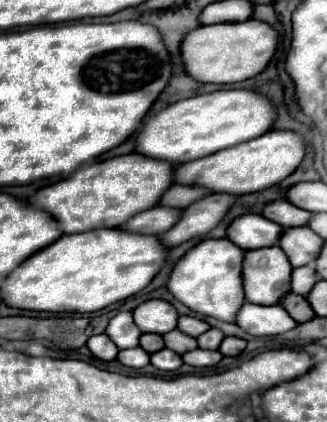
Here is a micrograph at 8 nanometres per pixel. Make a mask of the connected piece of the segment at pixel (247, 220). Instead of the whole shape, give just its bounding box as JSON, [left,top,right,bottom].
[226,214,282,250]

